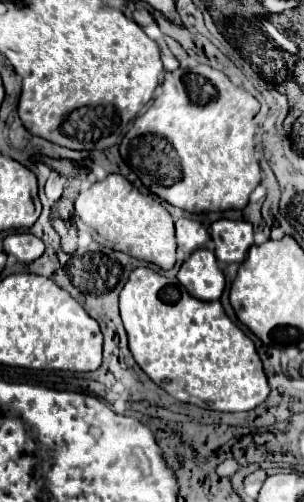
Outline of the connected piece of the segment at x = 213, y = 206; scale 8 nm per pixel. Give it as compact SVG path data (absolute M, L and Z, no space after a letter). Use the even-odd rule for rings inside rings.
M208 65L190 69L176 69L164 75L162 93L156 97L146 113L142 113L120 143L122 159L132 167L140 181L170 205L190 213L244 209L250 193L260 183L260 165L254 157L256 113L260 103L234 85L222 71Z

